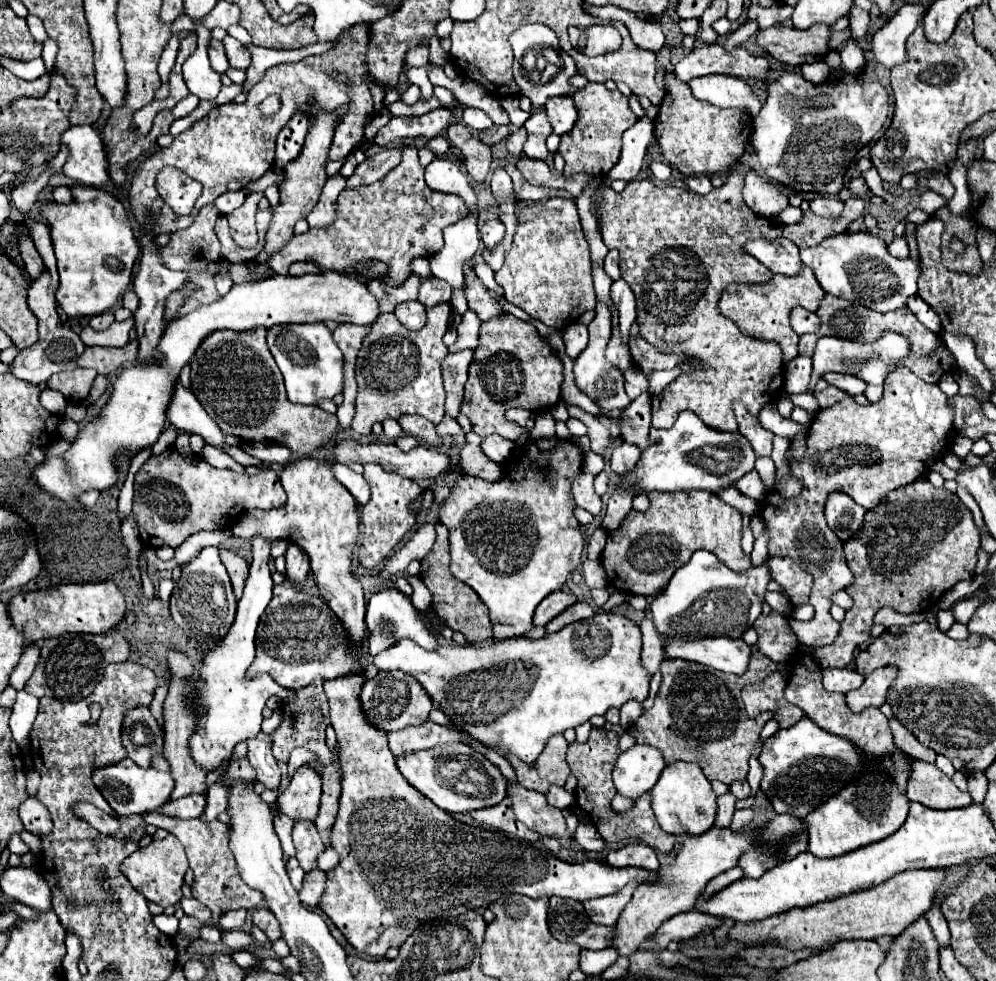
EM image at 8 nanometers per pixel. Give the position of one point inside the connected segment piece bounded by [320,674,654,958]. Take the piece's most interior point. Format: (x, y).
(403, 861)

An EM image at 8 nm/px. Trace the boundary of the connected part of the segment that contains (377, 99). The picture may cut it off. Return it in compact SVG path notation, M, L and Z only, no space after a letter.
M371 84L370 89L371 89L371 93L373 96L373 101L374 101L374 114L372 114L372 116L370 116L370 118L368 118L368 123L372 120L373 115L376 115L376 113L379 113L383 109L383 99L385 96L384 90L377 85Z

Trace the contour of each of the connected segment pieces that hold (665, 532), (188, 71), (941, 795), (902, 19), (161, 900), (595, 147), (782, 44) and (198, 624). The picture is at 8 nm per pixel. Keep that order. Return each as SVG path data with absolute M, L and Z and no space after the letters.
M650 492L650 508L646 512L632 510L618 530L608 532L608 542L602 552L602 566L608 574L608 584L626 594L654 598L670 582L678 566L684 566L694 550L708 548L728 568L748 570L750 556L740 548L742 514L724 504L710 492Z
M196 28L198 34L198 48L182 66L184 82L192 94L196 94L200 100L214 100L222 88L220 74L212 70L208 62L208 42L210 32L206 28Z
M920 762L912 770L912 780L906 790L908 800L920 802L928 808L948 810L948 808L964 808L972 804L968 792L962 792L954 786L954 782L940 772L934 764Z
M904 4L892 16L892 20L874 34L872 54L884 70L892 70L894 66L900 66L906 62L906 58L908 58L906 40L914 32L920 18L922 18L920 6Z
M168 834L164 840L154 840L152 844L136 850L122 864L122 872L130 880L130 884L142 896L146 896L154 904L160 904L162 908L174 906L182 900L182 878L186 870L188 870L188 860L184 854L184 846L174 834Z
M590 82L586 88L576 90L572 96L574 104L578 106L580 120L576 122L576 128L572 132L562 136L558 154L566 160L564 174L578 174L578 172L588 172L594 176L608 174L610 168L618 162L620 158L620 136L624 130L634 126L638 122L636 114L628 106L628 98L620 90L608 90L604 84L594 84Z
M814 24L806 30L800 30L794 26L772 26L766 30L760 30L756 42L768 54L772 54L776 60L784 64L806 64L806 62L816 62L818 58L824 58L830 52L830 46L828 46L830 34L832 34L832 26L828 24Z
M206 546L192 562L182 566L182 576L176 582L176 588L170 598L170 612L172 612L174 622L184 630L184 634L188 638L194 638L200 642L212 640L214 644L218 644L228 634L230 626L234 624L234 616L236 616L236 600L232 594L232 584L230 584L228 572L220 560L220 546Z

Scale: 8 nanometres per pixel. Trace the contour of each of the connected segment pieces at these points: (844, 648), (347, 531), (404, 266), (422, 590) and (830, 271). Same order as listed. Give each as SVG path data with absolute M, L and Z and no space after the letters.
M920 478L892 494L886 504L868 510L862 530L844 542L844 556L854 574L854 584L846 588L854 606L840 622L840 634L830 646L816 648L814 656L822 668L846 668L854 660L858 646L870 640L874 614L888 606L902 614L924 612L936 606L944 592L956 582L970 580L978 562L980 534L972 512L946 488L934 488L928 478Z
M300 458L288 464L280 472L280 482L288 494L288 502L282 508L272 510L248 510L234 524L232 534L250 540L256 532L270 540L288 540L298 544L310 558L316 586L326 598L328 606L344 622L354 646L362 644L366 634L366 598L362 584L350 574L352 548L358 538L358 504L354 496L332 476L332 470L314 458Z
M402 144L402 162L392 168L382 180L362 186L358 190L342 190L338 196L338 216L336 222L328 228L310 228L304 234L294 234L288 244L270 256L268 266L276 274L288 274L288 266L292 262L308 260L318 264L322 270L334 270L340 274L356 276L356 266L362 262L382 262L388 266L388 272L384 276L386 282L402 284L412 274L412 262L416 258L430 258L430 254L436 254L442 246L442 228L448 224L458 222L464 218L466 204L458 196L442 194L432 188L428 188L424 180L424 166L418 162L418 148L414 144Z
M406 576L414 594L412 594L412 604L418 608L418 610L426 610L428 604L430 604L430 592L426 588L426 584L422 582L420 576Z
M842 232L826 238L818 246L800 250L802 262L812 268L820 286L838 298L860 302L876 312L890 312L906 304L908 296L918 294L918 266L910 260L898 260L888 254L886 244L866 232Z

